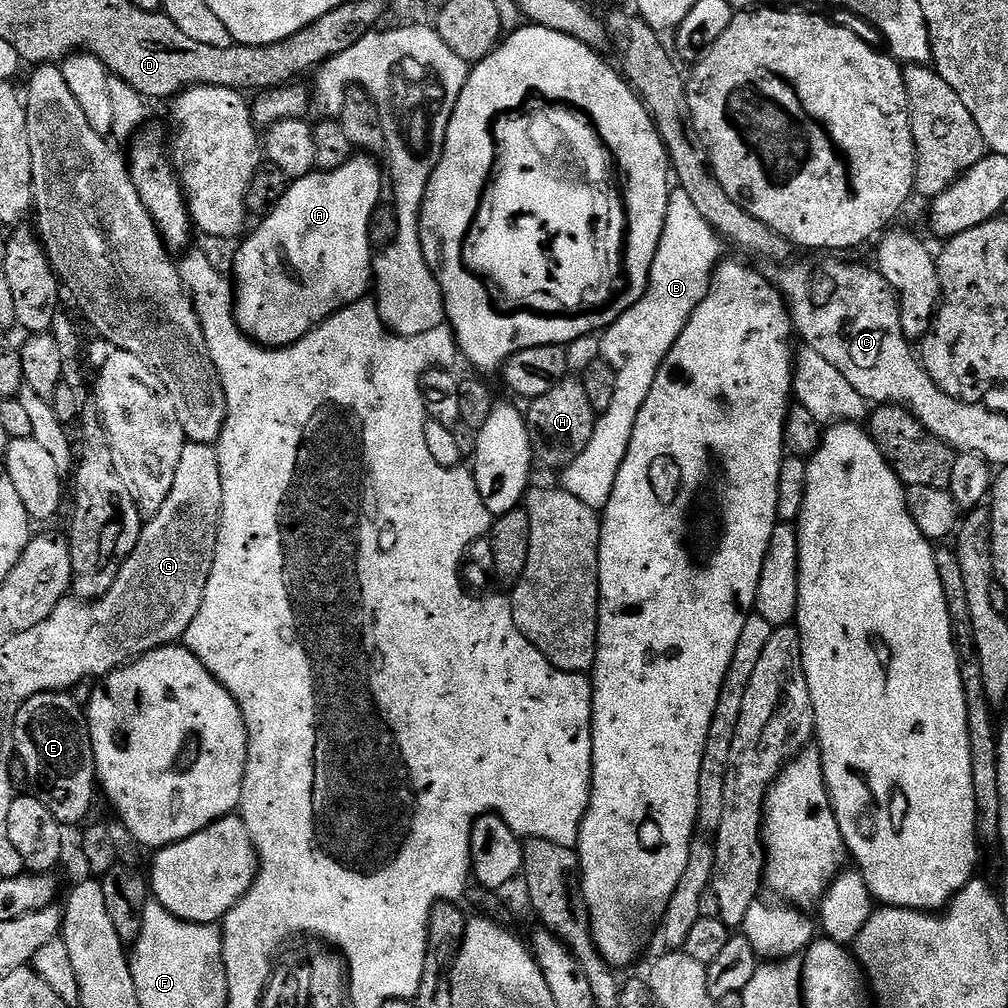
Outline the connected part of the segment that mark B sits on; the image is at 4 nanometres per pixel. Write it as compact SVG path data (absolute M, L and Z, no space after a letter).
M673 187L668 194L666 222L650 266L648 286L640 295L640 301L627 308L609 328L603 329L599 337L599 355L615 362L617 389L610 408L597 419L586 450L563 469L562 487L565 492L574 494L578 502L586 502L586 506L597 510L610 502L618 470L634 434L634 422L638 422L638 410L642 410L642 402L646 402L646 394L650 394L650 386L654 386L654 378L666 354L670 354L686 322L690 322L694 310L704 301L704 295L712 285L712 275L722 260L720 247L720 236L710 222L702 218L686 190Z

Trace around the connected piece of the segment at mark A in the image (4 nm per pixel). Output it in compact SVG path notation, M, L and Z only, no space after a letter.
M356 154L352 159L347 160L342 166L338 166L333 172L312 171L309 176L301 176L293 179L288 185L288 192L276 203L275 208L263 217L264 220L256 229L243 237L240 249L236 252L236 276L234 275L234 303L236 305L236 320L240 323L240 328L246 335L251 336L257 344L266 348L286 348L290 344L296 344L307 332L312 332L322 323L328 320L345 308L347 304L352 304L369 291L372 280L372 265L374 263L374 249L368 237L368 227L370 218L374 210L381 203L380 187L385 187L386 180L380 177L380 168L375 164L373 157L368 154Z

